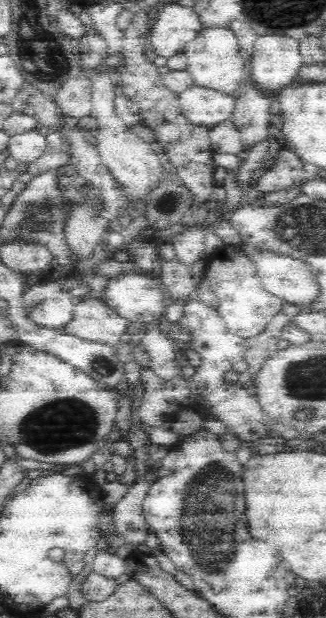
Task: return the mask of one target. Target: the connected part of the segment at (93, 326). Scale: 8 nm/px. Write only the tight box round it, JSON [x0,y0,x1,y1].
[63,298,131,347]

